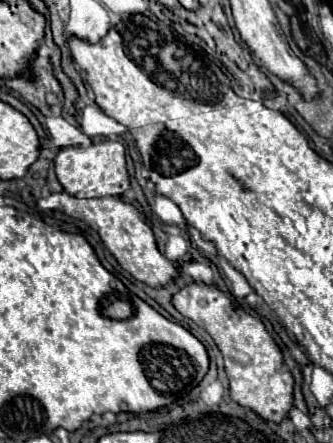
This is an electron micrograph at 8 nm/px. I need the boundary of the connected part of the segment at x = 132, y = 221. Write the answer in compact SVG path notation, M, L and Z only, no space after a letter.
M57 192L57 194L49 194L45 198L39 198L37 206L41 210L57 210L57 212L63 212L71 218L87 222L95 232L99 232L103 244L115 256L115 260L121 264L121 268L127 270L139 282L145 282L147 286L159 288L163 284L167 284L169 280L177 278L177 264L167 260L157 250L155 236L153 236L151 228L141 220L139 210L133 204L127 204L127 202L123 202L121 198L115 198L115 196L79 200L75 196L69 196L67 192Z

